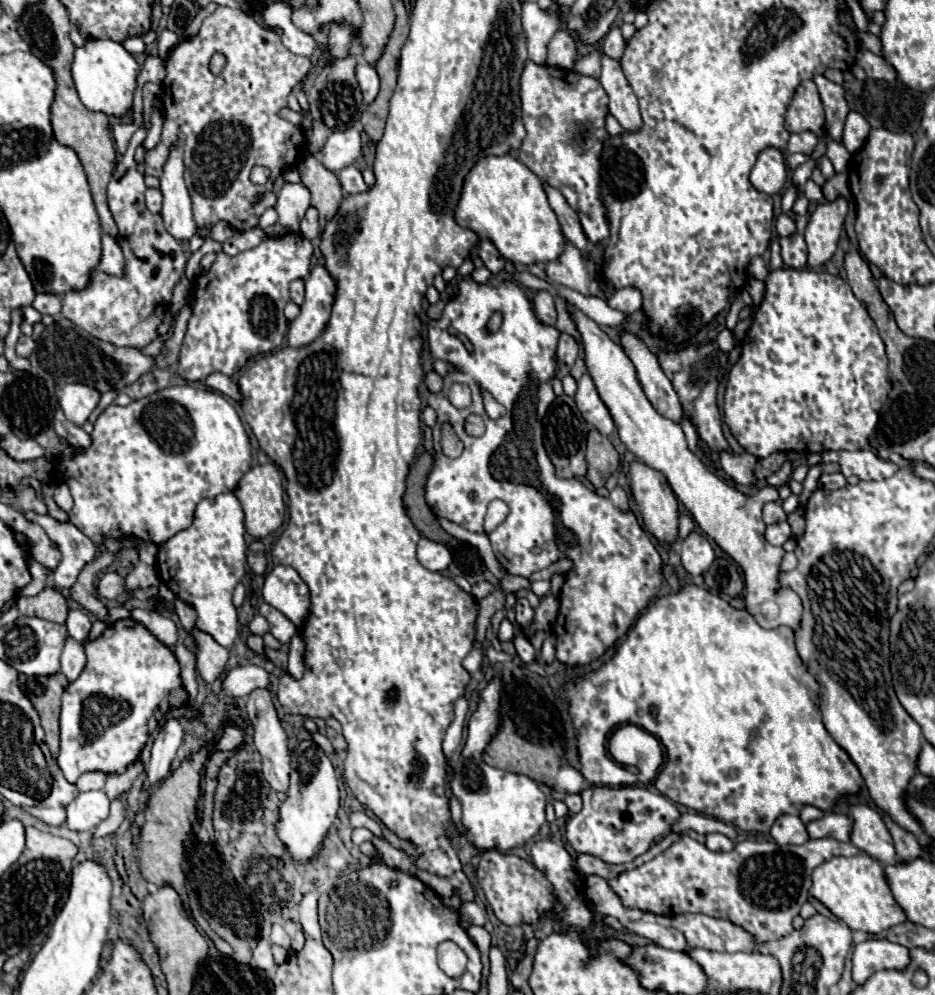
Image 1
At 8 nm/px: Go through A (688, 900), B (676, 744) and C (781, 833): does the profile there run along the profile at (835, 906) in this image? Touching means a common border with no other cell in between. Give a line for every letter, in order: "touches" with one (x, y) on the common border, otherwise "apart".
A: touches (825, 861)
B: apart
C: apart

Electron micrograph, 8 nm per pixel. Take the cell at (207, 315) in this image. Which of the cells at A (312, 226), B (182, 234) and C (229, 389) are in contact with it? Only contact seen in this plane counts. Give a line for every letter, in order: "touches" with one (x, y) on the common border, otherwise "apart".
A: touches (304, 237)
B: apart
C: touches (220, 373)

